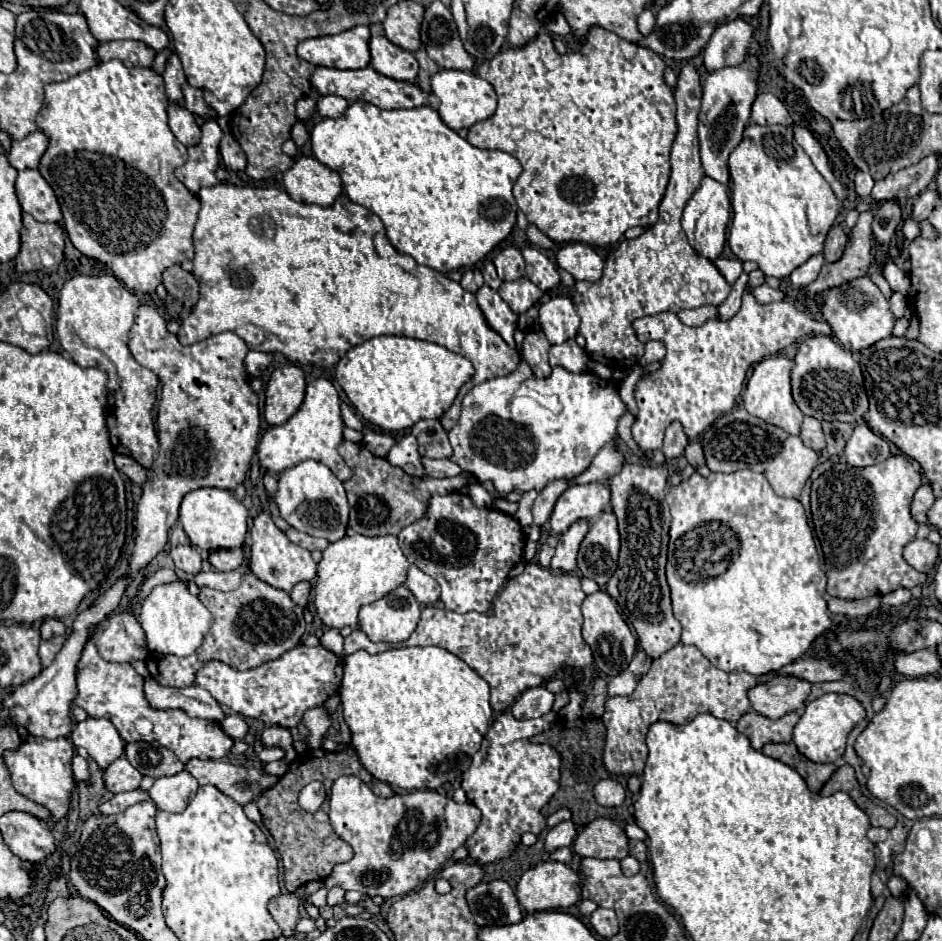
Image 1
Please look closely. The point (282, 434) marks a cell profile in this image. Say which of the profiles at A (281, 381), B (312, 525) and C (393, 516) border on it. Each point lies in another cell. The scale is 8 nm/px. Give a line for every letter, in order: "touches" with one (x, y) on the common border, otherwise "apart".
A: touches (295, 412)
B: touches (317, 461)
C: touches (345, 462)

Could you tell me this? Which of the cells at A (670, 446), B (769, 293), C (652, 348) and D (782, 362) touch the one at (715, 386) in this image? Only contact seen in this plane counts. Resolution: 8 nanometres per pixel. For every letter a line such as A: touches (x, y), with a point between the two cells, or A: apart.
A: touches (667, 428)
B: touches (760, 301)
C: touches (663, 345)
D: touches (768, 356)

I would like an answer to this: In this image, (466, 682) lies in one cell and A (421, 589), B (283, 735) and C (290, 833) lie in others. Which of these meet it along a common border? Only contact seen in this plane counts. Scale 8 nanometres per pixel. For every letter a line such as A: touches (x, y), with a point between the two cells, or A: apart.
A: apart
B: apart
C: touches (363, 765)

